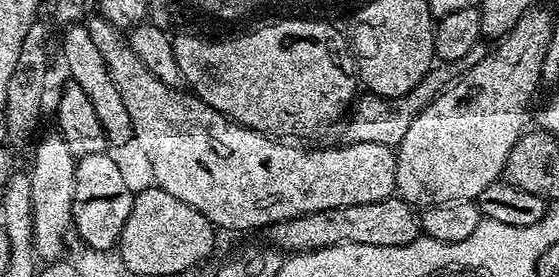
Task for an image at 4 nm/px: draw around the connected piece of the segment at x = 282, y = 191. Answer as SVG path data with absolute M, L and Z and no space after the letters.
M103 18L89 19L86 27L90 39L97 44L102 59L106 61L106 70L110 70L110 78L114 78L114 86L118 89L118 94L122 94L122 102L130 114L135 147L140 147L141 154L148 159L148 164L152 167L152 176L156 179L153 180L155 187L166 190L166 194L174 194L174 198L182 198L182 202L186 202L186 206L194 206L194 210L198 210L198 214L205 216L217 229L229 228L232 232L248 232L251 228L265 227L264 229L267 229L280 220L293 220L299 216L314 214L322 210L338 210L342 206L362 206L370 202L382 202L395 193L396 153L389 145L379 144L378 142L362 142L361 144L344 142L341 143L341 148L324 148L319 152L316 148L295 148L292 145L295 143L281 142L279 139L265 136L263 132L256 132L252 128L243 128L241 124L237 124L236 121L225 116L223 112L214 110L214 106L202 102L191 91L171 88L166 86L166 82L154 78L154 74L150 74L150 70L146 70L146 66L142 66L142 58L138 58L138 54L134 54L134 50L128 45L127 39L122 38L121 29L115 28Z

